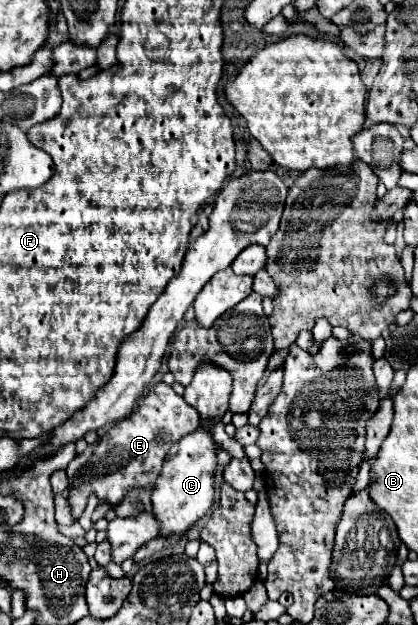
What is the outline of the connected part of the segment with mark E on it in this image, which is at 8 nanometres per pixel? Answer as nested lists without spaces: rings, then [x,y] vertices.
[[[159,382],[151,386],[147,396],[139,400],[133,414],[129,414],[129,418],[121,418],[117,426],[111,426],[105,432],[91,462],[81,472],[81,476],[73,480],[73,488],[69,490],[67,498],[73,508],[73,518],[77,520],[81,516],[91,492],[97,494],[99,500],[109,500],[113,506],[117,506],[129,488],[153,486],[169,446],[199,426],[201,416],[197,410],[193,410],[193,406],[189,406],[183,396],[175,394],[169,384]]]

